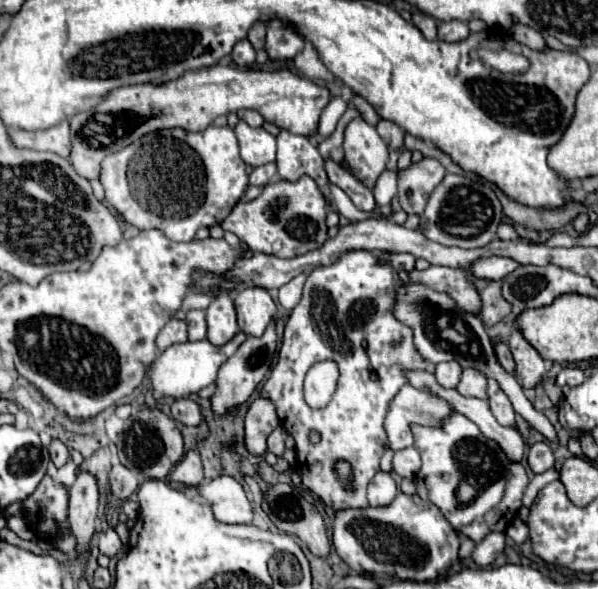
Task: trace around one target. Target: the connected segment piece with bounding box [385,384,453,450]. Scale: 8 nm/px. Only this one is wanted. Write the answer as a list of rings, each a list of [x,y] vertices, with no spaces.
[[[405,384],[389,404],[389,412],[385,416],[385,432],[389,436],[391,450],[403,450],[413,446],[413,436],[409,424],[439,424],[445,416],[449,416],[453,408],[443,404],[443,400],[435,400],[435,396],[427,392],[419,392],[411,384]]]

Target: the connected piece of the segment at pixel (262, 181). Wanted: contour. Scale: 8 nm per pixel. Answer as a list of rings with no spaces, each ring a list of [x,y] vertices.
[[[265,164],[265,166],[259,166],[251,172],[249,176],[249,184],[251,186],[265,186],[267,182],[273,180],[273,176],[277,176],[277,168],[275,164]]]

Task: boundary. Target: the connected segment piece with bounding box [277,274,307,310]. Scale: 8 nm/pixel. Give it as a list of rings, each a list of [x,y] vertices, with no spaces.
[[[299,274],[299,276],[295,276],[291,282],[287,282],[285,286],[281,286],[281,288],[277,290],[279,304],[281,304],[285,310],[293,310],[293,308],[299,304],[305,278],[307,278],[305,274]]]

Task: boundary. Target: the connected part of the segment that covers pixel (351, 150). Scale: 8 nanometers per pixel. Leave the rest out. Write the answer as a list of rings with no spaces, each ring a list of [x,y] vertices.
[[[357,116],[347,124],[341,148],[345,156],[343,160],[355,178],[371,190],[389,160],[389,148],[383,138],[371,124]]]

